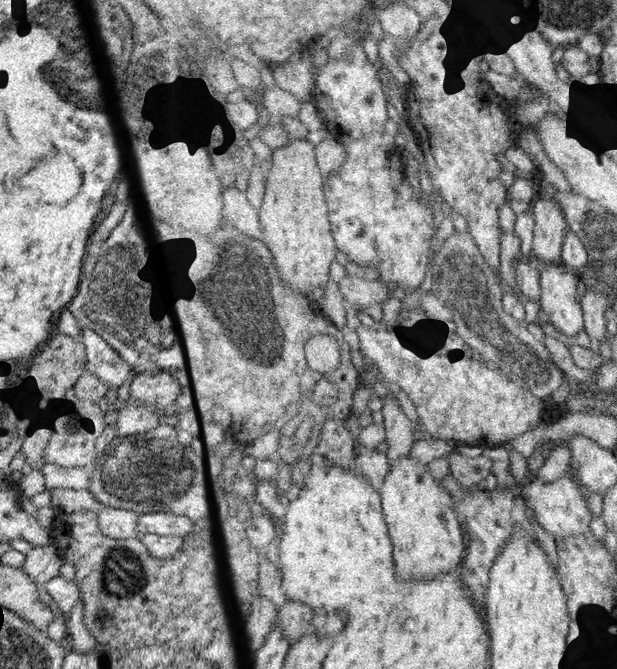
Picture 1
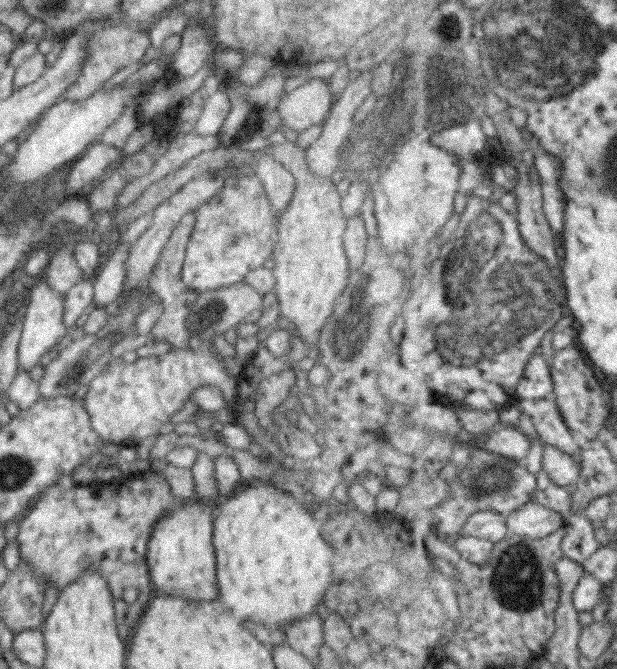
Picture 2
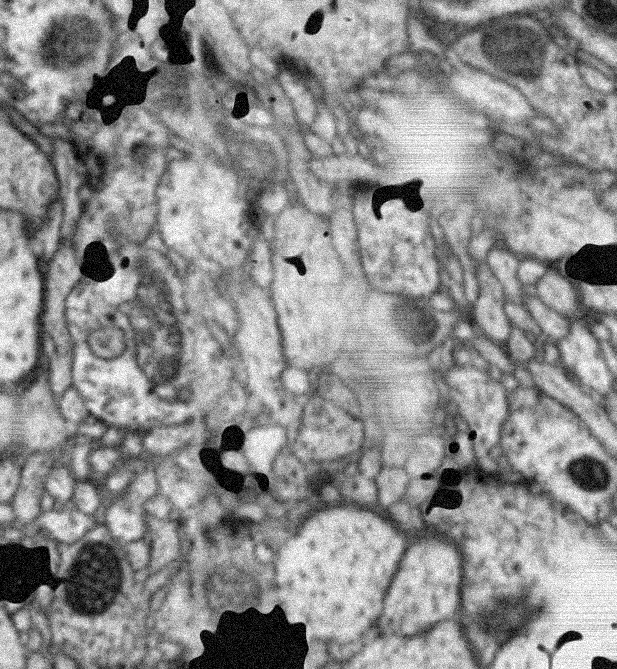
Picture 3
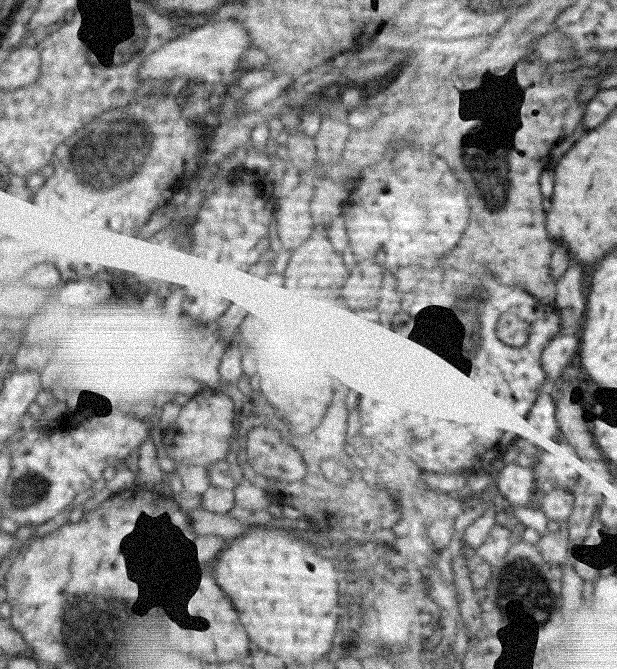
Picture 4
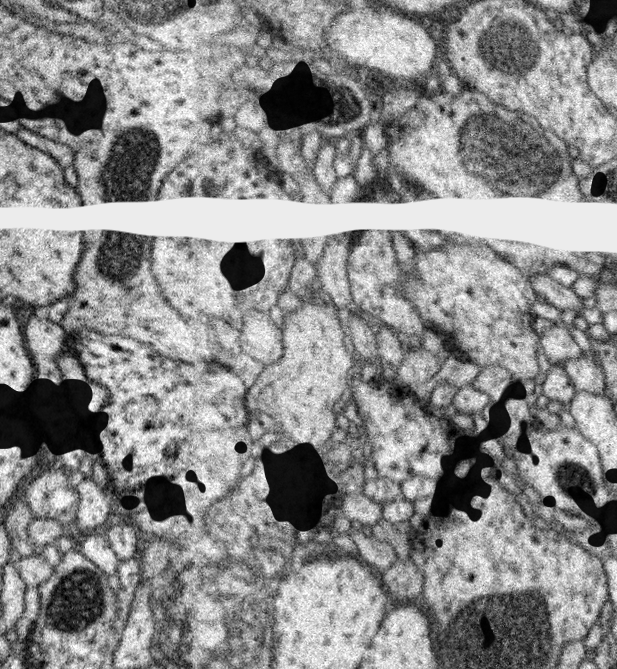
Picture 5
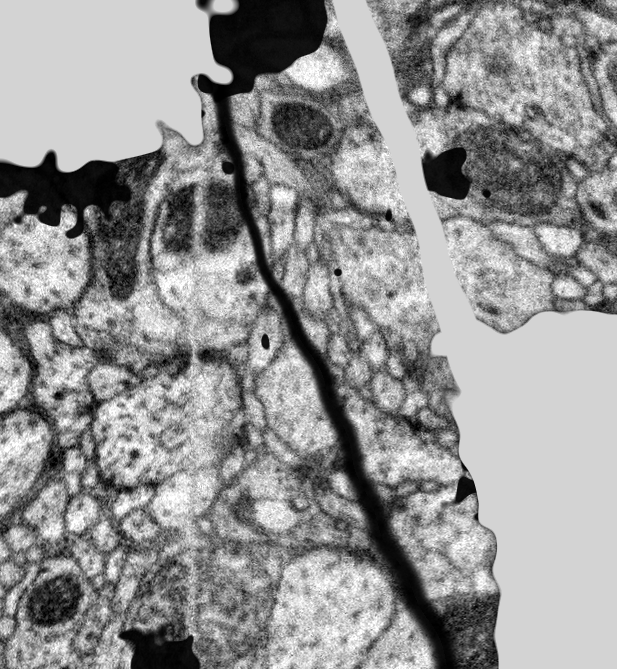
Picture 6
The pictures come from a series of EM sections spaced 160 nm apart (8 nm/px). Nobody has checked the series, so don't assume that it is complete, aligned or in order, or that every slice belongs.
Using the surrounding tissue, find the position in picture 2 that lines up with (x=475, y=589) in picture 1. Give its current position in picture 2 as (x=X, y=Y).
(x=129, y=586)

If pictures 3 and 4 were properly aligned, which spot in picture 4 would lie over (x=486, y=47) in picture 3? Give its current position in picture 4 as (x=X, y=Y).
(x=139, y=28)

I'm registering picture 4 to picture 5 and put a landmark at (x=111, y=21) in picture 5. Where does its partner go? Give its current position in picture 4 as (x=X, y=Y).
(x=511, y=14)

